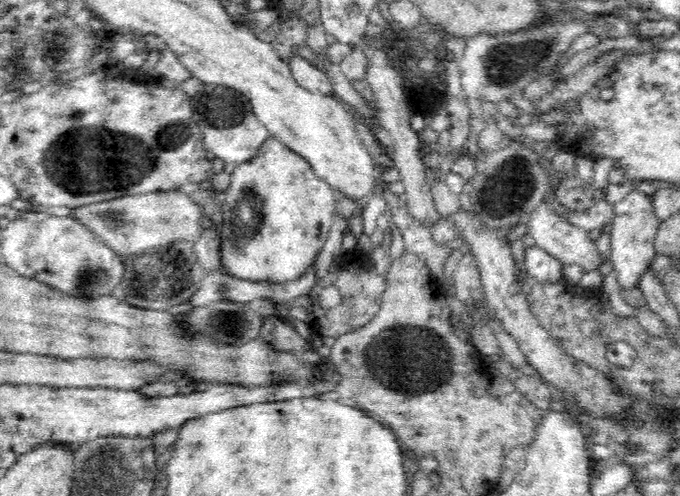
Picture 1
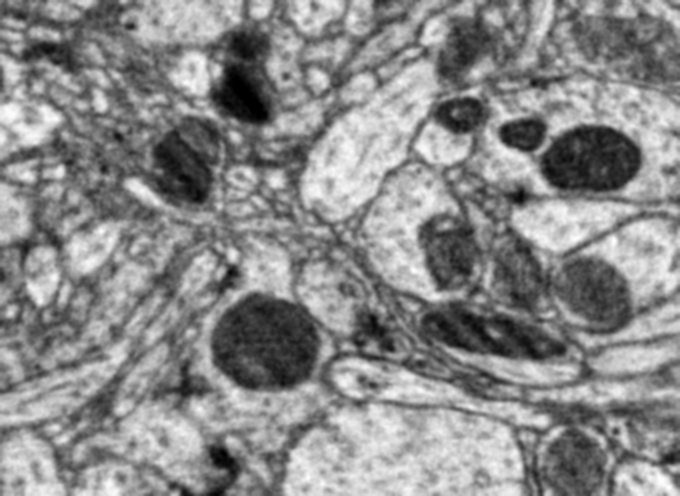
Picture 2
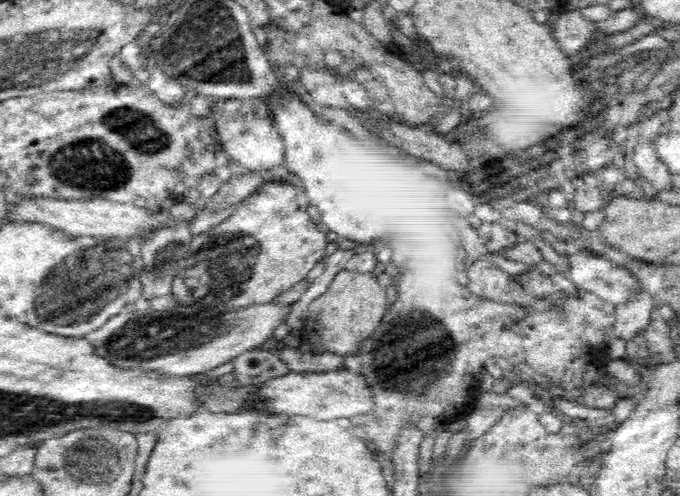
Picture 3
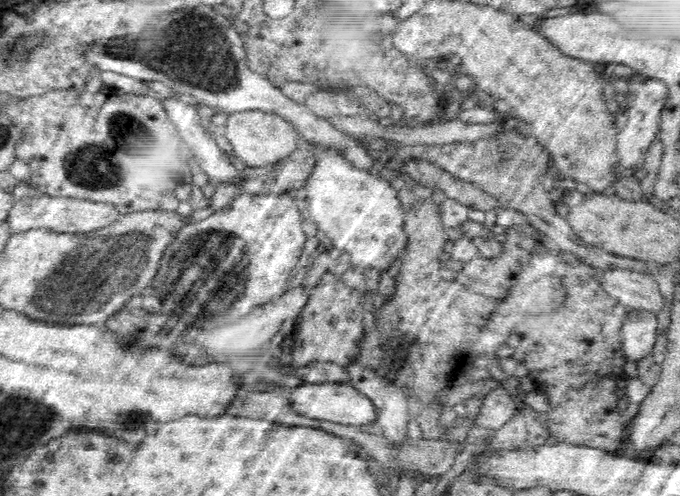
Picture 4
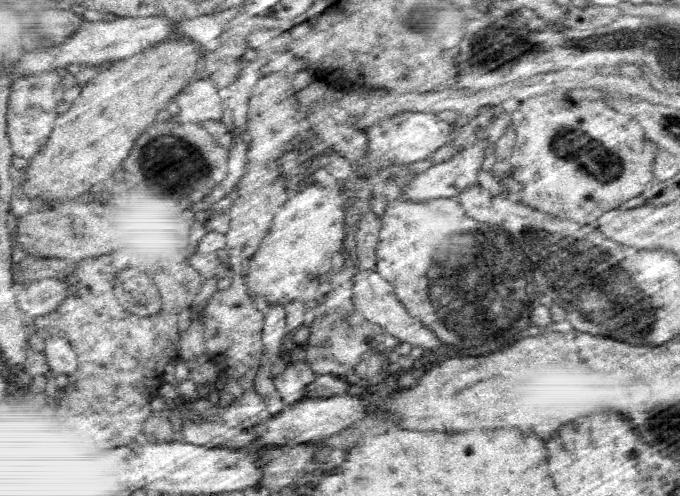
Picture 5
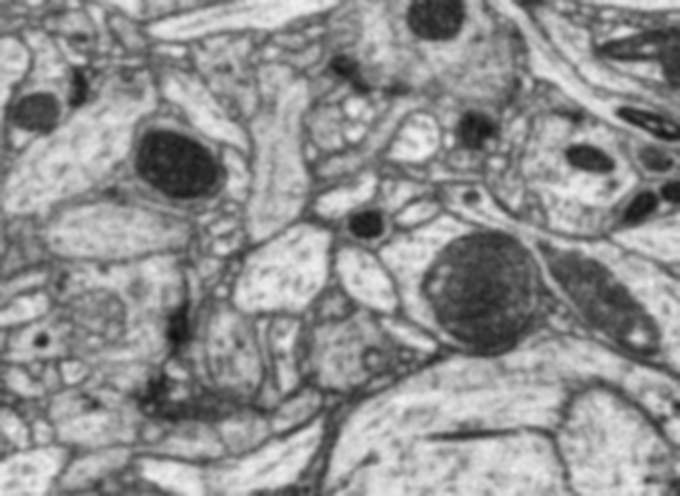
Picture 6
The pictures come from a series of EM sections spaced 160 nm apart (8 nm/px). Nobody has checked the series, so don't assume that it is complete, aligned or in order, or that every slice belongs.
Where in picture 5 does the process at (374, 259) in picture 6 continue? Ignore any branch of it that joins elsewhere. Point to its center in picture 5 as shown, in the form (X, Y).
(376, 298)

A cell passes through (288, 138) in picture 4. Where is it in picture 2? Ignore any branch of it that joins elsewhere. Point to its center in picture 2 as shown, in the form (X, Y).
(446, 139)

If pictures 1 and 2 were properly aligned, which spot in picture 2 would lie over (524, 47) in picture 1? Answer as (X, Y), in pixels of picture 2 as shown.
(156, 34)

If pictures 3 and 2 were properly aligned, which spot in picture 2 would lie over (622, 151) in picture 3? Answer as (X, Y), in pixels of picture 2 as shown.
(64, 132)

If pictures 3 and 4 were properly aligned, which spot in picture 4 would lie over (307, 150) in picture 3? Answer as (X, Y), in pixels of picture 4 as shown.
(299, 149)

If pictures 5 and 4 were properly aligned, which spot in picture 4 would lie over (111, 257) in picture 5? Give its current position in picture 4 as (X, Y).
(567, 259)

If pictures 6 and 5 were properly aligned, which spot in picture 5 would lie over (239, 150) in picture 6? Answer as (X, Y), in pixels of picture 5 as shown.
(234, 145)

